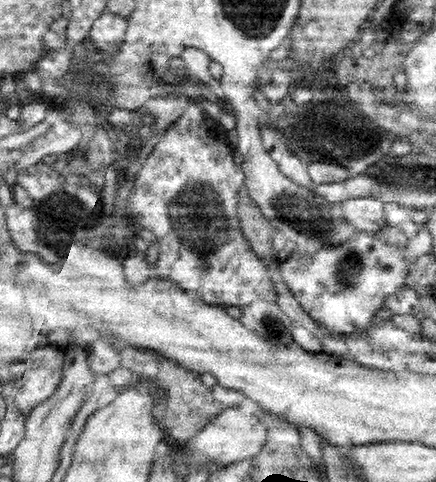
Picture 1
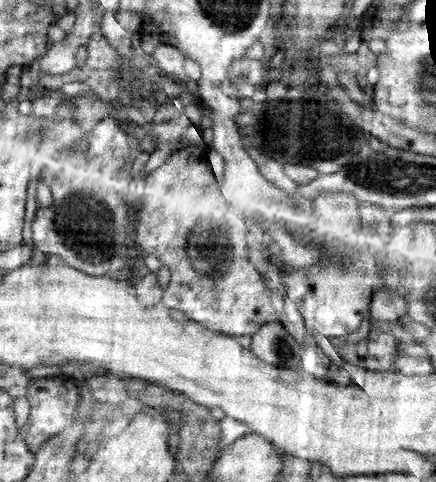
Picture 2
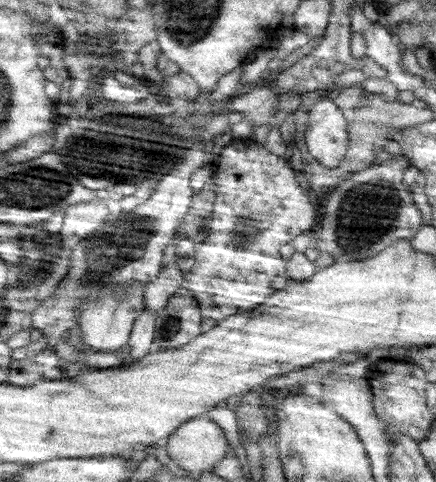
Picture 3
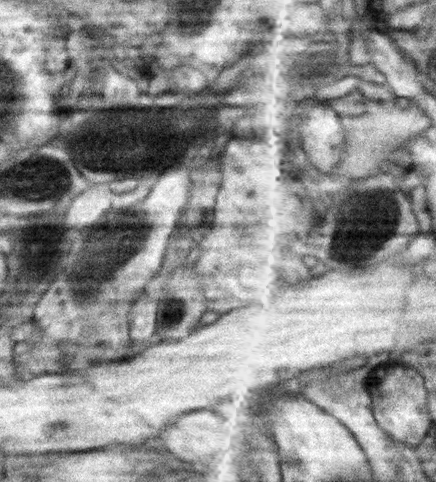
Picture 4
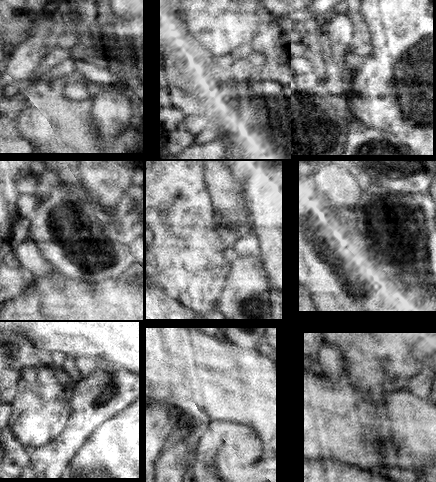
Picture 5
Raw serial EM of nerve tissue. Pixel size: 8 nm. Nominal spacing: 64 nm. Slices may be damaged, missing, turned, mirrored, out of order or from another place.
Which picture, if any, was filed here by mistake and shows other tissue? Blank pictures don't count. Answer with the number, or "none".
none

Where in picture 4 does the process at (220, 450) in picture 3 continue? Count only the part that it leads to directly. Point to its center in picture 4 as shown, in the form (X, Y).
(195, 437)

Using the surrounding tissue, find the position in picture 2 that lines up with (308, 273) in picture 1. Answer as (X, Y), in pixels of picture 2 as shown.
(300, 277)

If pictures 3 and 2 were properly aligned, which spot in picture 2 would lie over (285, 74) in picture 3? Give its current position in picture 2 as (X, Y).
(151, 85)

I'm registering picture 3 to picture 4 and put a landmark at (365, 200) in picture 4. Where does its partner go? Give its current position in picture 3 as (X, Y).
(366, 193)

